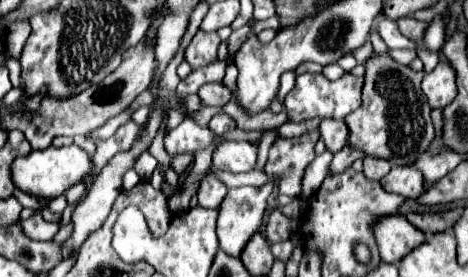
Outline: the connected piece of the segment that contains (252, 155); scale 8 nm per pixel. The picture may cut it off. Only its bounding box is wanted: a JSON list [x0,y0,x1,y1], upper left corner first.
[212,142,258,172]

